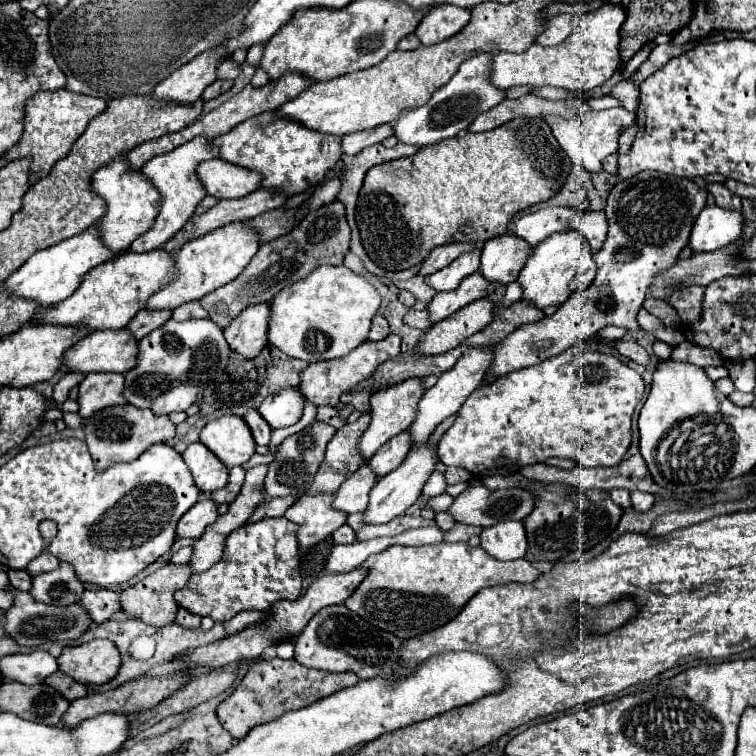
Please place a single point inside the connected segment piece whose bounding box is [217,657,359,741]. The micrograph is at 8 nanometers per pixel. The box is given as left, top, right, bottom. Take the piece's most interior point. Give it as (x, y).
(272, 686)

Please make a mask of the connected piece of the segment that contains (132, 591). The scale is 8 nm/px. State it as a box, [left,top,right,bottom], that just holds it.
[121,565,191,627]

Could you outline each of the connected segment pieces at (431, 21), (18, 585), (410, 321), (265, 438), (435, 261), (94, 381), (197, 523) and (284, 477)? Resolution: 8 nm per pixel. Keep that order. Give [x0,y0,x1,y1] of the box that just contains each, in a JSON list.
[[415,5,469,45],[9,571,31,591],[405,309,429,329],[245,411,271,445],[421,243,473,277],[79,373,127,417],[177,497,219,539],[265,423,335,497]]

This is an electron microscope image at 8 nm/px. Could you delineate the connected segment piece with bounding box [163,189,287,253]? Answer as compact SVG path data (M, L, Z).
M257 189L251 195L245 195L241 199L221 199L213 209L209 209L203 215L193 215L191 221L171 239L163 245L163 251L175 253L179 251L187 241L201 237L221 225L227 225L229 221L247 221L253 219L265 211L277 209L287 201L287 197L281 197L281 193L271 193L269 189Z

